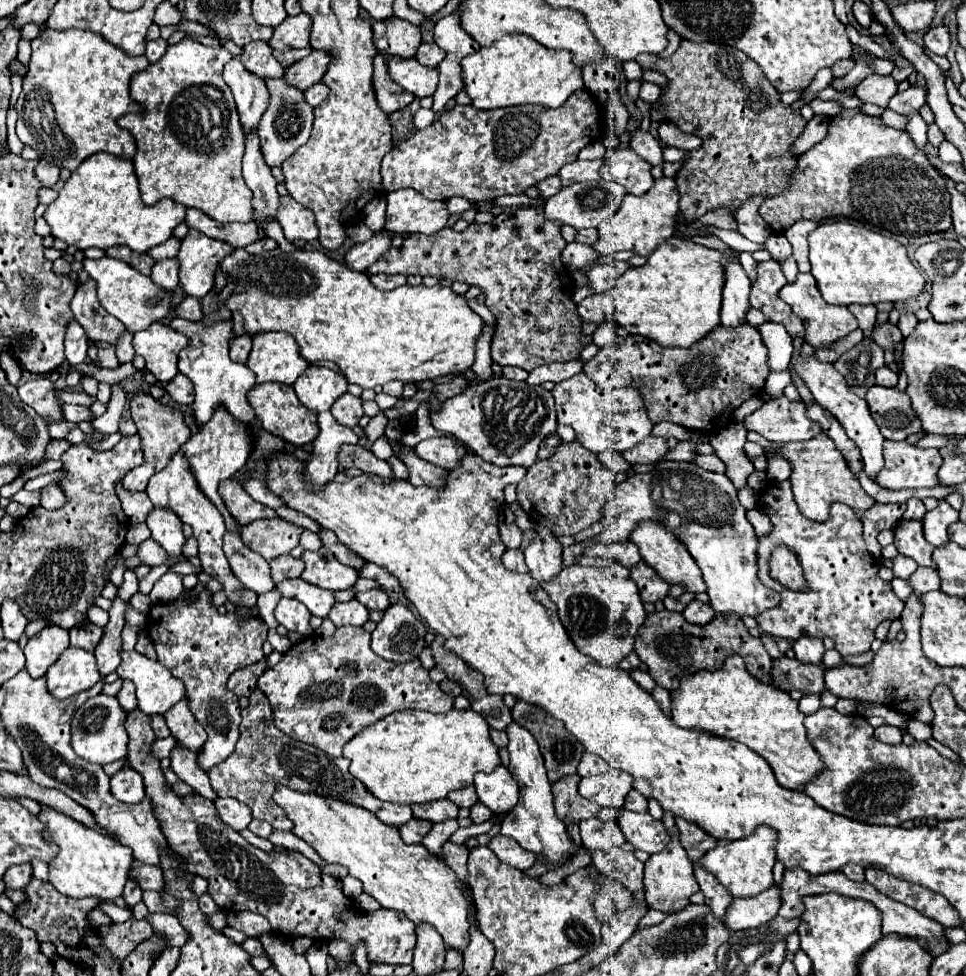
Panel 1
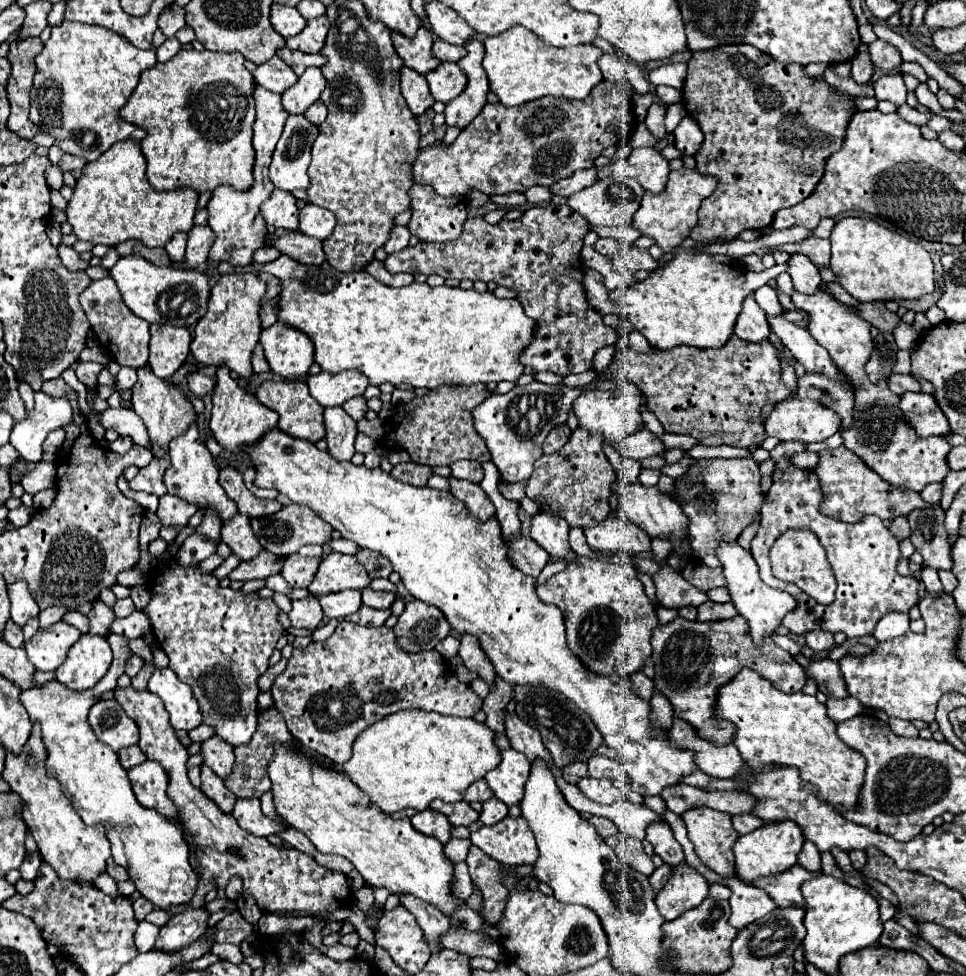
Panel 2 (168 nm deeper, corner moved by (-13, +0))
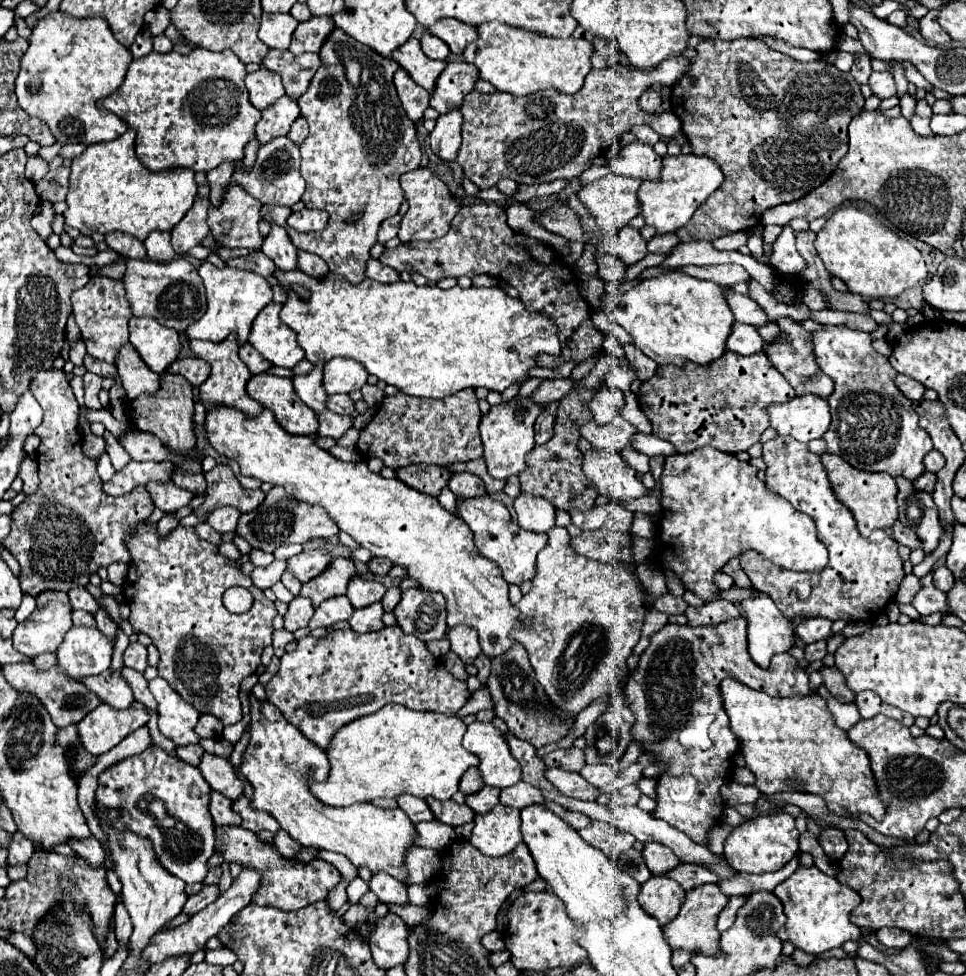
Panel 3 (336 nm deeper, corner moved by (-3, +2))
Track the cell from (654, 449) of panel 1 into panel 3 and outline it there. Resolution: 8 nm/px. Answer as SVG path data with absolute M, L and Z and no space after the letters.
M620 415L608 423L608 425L596 425L594 421L586 423L580 429L582 437L592 443L594 449L606 449L606 451L622 451L624 447L632 445L634 435L638 433L634 425L624 421Z

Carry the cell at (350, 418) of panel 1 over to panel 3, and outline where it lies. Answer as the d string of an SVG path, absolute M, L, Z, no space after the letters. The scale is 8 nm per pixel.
M330 395L328 397L328 409L338 415L352 415L354 413L354 401L350 395Z

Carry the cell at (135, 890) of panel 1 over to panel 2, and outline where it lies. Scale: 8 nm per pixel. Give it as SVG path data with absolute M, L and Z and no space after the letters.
M136 897L134 901L132 901L132 907L134 907L134 915L136 915L136 921L142 921L154 907L148 903L148 899L144 899L144 897Z

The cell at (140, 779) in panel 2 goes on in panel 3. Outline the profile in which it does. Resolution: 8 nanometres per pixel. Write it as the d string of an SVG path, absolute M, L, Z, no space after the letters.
M152 745L144 753L128 757L108 771L98 775L98 789L96 789L96 801L102 807L122 807L126 815L122 815L122 823L132 829L138 835L150 837L154 843L154 851L160 859L160 863L176 877L180 877L186 883L198 883L204 881L208 869L206 863L214 853L214 823L208 811L208 793L210 785L200 775L198 767L192 767L184 763L178 757L168 755L162 747Z

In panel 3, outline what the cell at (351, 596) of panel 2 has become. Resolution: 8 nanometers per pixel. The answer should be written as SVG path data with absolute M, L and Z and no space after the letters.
M338 595L338 597L330 597L326 601L322 601L322 605L316 609L314 617L310 619L308 627L316 629L316 627L330 627L338 621L346 621L352 615L354 607L350 605L346 595Z

